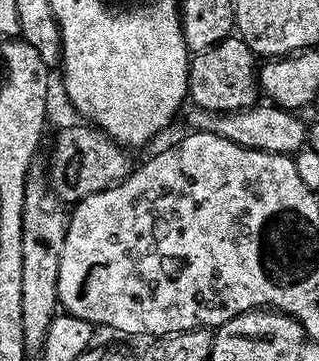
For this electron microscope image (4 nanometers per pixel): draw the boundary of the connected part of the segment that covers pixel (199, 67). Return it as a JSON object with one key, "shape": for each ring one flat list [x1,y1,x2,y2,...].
{"shape":[[241,37,221,39,203,51,193,52,188,77,188,99,195,108,215,112,248,110,260,99,260,67,254,50]]}

